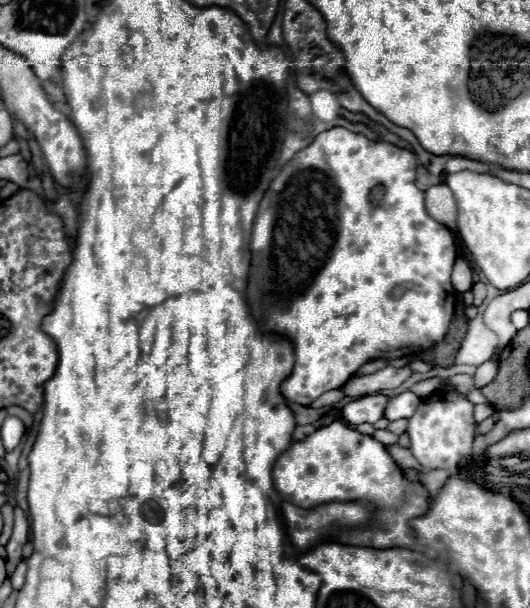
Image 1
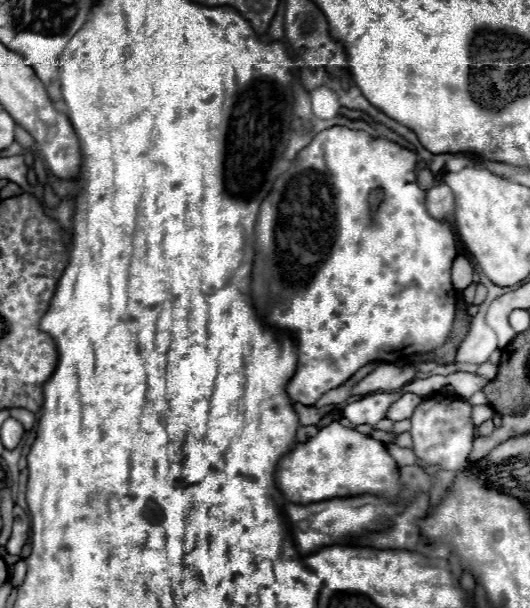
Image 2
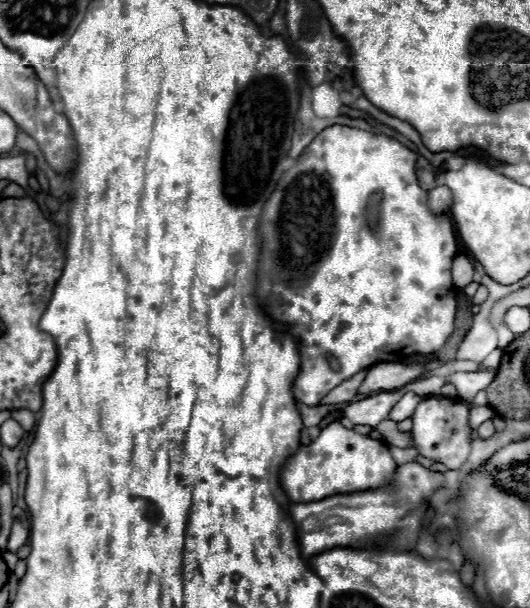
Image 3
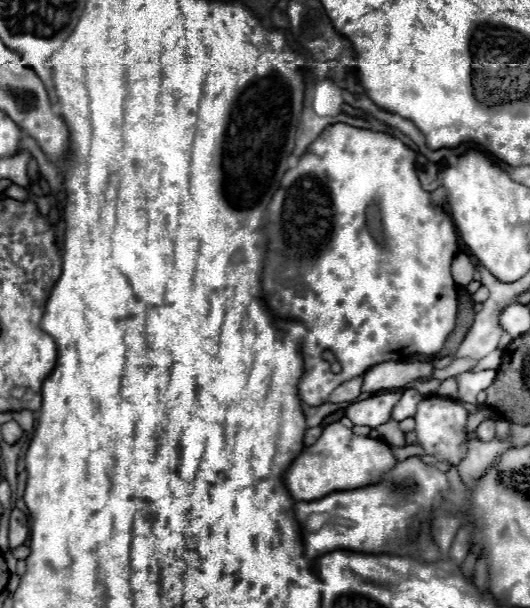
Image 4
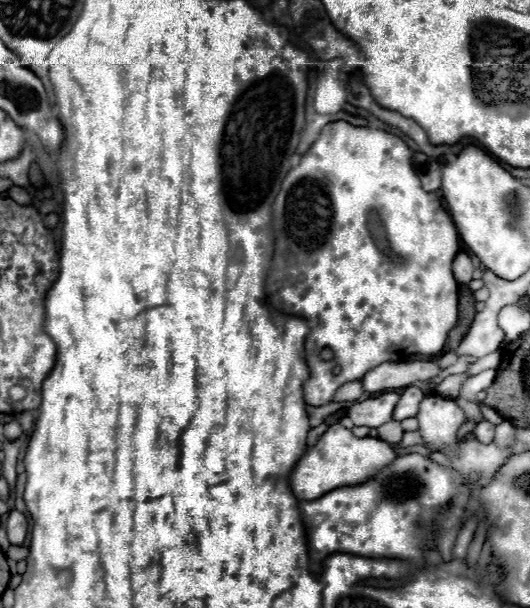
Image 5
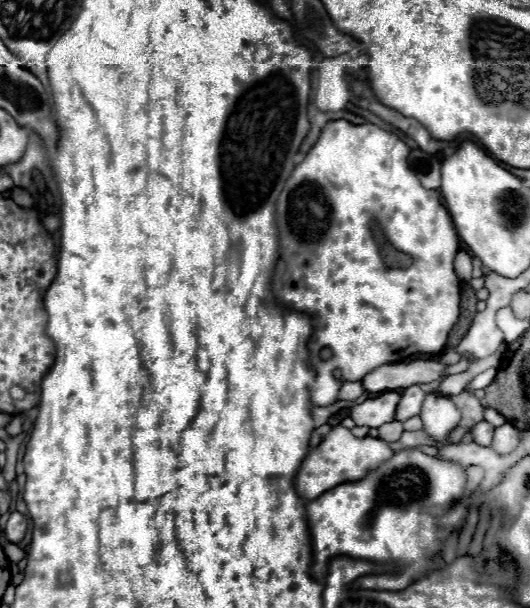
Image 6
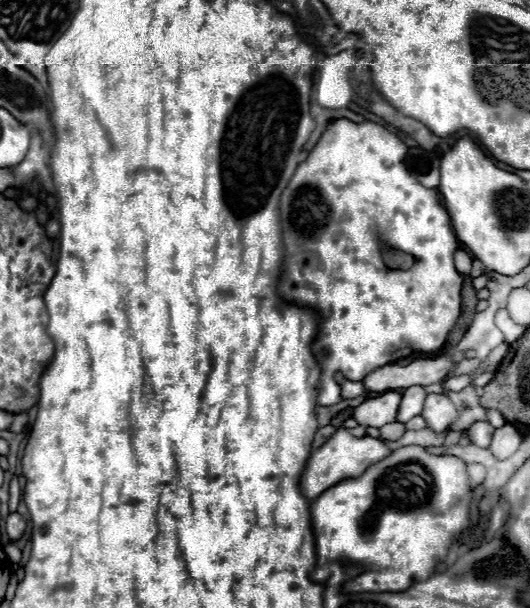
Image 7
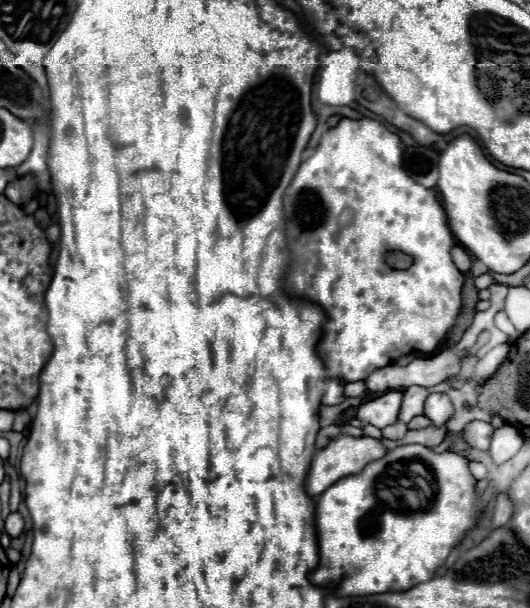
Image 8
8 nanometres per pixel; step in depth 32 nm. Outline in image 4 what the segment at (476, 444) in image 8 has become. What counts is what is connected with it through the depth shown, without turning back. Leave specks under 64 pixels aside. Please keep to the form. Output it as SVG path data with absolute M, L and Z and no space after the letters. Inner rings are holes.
M484 420L484 422L476 428L474 436L476 436L478 440L484 440L484 442L492 440L492 438L494 438L494 422L492 422L492 420Z

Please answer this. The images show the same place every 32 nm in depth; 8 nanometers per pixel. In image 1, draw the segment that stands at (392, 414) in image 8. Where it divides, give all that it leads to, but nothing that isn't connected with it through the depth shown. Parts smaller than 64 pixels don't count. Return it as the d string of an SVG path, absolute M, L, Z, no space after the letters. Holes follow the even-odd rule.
M364 396L360 400L354 400L342 408L342 418L350 424L374 424L380 418L384 418L388 398L386 396Z

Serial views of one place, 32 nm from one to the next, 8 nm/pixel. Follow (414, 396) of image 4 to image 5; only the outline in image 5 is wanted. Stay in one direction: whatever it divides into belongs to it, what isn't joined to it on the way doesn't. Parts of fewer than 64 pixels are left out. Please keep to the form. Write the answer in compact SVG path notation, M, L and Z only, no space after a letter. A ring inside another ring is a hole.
M416 386L406 388L406 390L402 392L402 396L400 396L394 412L392 412L392 418L398 420L398 422L402 422L402 420L406 420L406 418L416 416L416 414L418 414L418 406L420 406L422 400L424 400L424 392L422 392L420 388L416 388Z

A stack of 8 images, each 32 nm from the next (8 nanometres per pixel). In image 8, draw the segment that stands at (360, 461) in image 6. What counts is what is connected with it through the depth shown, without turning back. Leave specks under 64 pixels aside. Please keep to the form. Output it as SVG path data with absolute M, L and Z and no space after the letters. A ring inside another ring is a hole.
M340 434L340 436L332 438L322 450L318 450L312 456L308 478L304 482L308 496L312 496L312 498L320 496L326 488L330 488L332 484L336 484L340 478L346 478L346 476L352 476L352 474L360 474L366 464L370 464L374 460L380 460L386 454L388 454L388 450L376 438L368 438L368 436L354 438L354 436L348 436L348 434Z

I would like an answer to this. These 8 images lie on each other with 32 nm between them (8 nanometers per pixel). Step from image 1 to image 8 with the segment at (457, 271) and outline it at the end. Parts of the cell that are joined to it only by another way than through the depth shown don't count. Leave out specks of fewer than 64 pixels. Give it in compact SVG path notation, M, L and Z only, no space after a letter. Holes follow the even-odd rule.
M456 246L456 248L452 248L452 260L454 260L454 264L456 264L456 268L462 272L462 274L466 274L466 272L470 272L470 266L472 266L472 260L470 260L470 256L460 248L460 246Z

